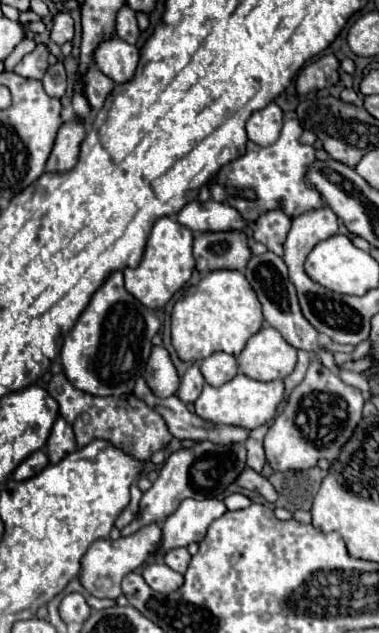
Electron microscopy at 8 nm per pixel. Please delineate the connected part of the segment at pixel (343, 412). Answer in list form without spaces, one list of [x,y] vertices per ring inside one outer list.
[[[311,361],[305,379],[291,391],[285,409],[269,427],[263,447],[265,459],[273,471],[301,471],[317,465],[319,459],[335,461],[343,443],[351,439],[359,425],[363,397],[357,387],[345,385],[333,371]]]

